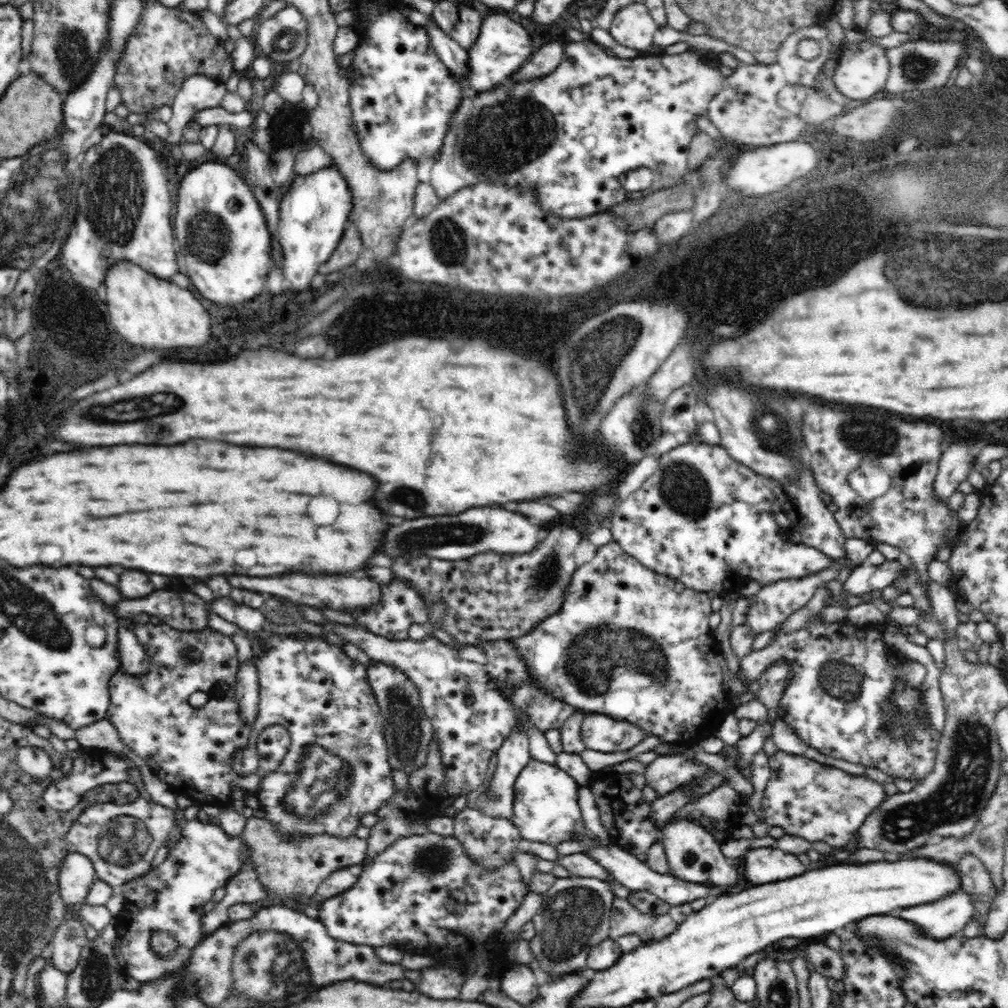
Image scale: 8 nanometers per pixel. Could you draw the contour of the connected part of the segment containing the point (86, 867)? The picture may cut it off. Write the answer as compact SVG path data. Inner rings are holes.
M69 851L63 858L56 882L59 893L69 908L85 902L97 876L92 861L83 854Z

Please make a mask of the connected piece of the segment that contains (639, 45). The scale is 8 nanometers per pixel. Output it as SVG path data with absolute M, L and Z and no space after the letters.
M628 4L614 14L609 35L625 48L646 52L659 30L645 4Z

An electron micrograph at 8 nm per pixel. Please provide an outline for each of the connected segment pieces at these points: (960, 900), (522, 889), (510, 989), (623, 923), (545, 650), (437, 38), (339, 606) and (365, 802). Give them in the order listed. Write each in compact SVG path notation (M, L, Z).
M961 889L932 904L916 906L910 910L894 910L891 915L909 920L934 940L944 940L964 929L973 918L973 910L973 898Z
M428 831L399 838L379 852L370 864L364 865L358 882L352 888L318 904L318 920L332 938L373 947L400 947L408 954L434 959L434 966L419 970L422 976L418 992L436 1000L452 1000L458 998L460 988L466 982L469 963L477 958L472 949L475 947L477 954L484 953L488 938L502 932L508 918L520 908L528 892L528 885L522 881L520 869L513 860L497 869L486 869L466 853L464 845L453 835L442 836Z
M514 963L499 976L501 990L510 999L524 1007L531 1005L539 998L539 986L530 967Z
M615 897L610 916L610 938L637 934L643 942L656 942L672 934L678 923L669 914L651 915L638 912L626 899Z
M615 541L598 547L596 556L591 562L577 567L572 580L570 580L569 588L570 590L564 596L562 608L558 610L557 614L546 618L532 632L510 640L520 649L520 655L524 659L524 663L528 665L530 679L534 681L534 685L538 685L542 691L554 695L554 697L570 704L570 706L581 709L585 714L602 713L613 719L631 722L642 727L646 734L656 735L666 743L678 746L688 745L715 736L716 729L722 724L722 720L733 713L734 708L731 705L733 697L728 686L728 682L730 682L728 664L722 656L720 644L716 641L713 630L708 626L708 617L712 613L712 600L707 593L688 588L684 583L670 577L670 575L658 574L646 568L638 560L624 552Z
M434 18L429 21L429 26L424 27L430 38L430 43L439 56L439 60L448 68L455 78L464 78L469 74L468 51L457 44L454 39L444 35L442 29L436 25Z
M288 574L278 578L246 578L246 576L232 576L228 578L236 588L248 588L256 592L276 594L288 600L294 600L304 606L332 608L332 610L366 610L376 604L382 596L380 584L370 578L356 578L356 576L306 576L306 574Z
M276 634L266 640L262 654L255 658L254 663L259 682L258 716L250 726L248 744L244 750L236 750L232 756L232 769L238 775L256 771L260 762L257 751L259 734L266 726L285 726L291 736L290 748L280 766L262 778L256 790L263 818L269 820L278 832L290 836L354 836L361 826L360 818L366 814L376 815L376 810L396 794L383 729L385 718L368 683L365 667L350 659L342 647L320 637L299 638Z

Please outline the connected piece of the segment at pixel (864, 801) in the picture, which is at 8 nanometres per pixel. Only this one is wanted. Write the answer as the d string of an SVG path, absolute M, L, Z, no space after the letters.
M776 750L774 755L769 757L770 778L762 797L762 817L769 826L783 828L785 834L845 848L868 814L887 796L882 784L865 775L845 773L781 750Z

